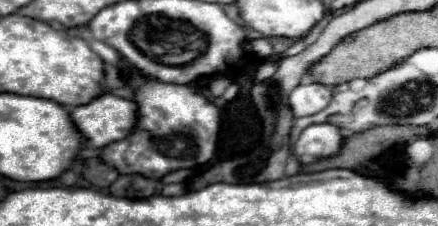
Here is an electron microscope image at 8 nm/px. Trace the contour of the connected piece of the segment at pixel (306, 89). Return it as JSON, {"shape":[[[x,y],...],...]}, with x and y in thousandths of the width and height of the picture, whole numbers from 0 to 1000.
{"shape":[[[710,363],[710,372],[687,372],[664,407],[660,469],[669,487],[669,513],[687,522],[687,513],[710,513],[737,487],[756,451],[756,434],[760,434],[756,389]]]}

